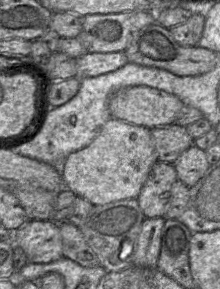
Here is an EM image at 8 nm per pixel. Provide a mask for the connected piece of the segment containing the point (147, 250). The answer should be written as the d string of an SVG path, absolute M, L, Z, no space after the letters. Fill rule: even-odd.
M164 217L144 219L137 241L137 249L133 255L132 266L156 268L164 223Z

